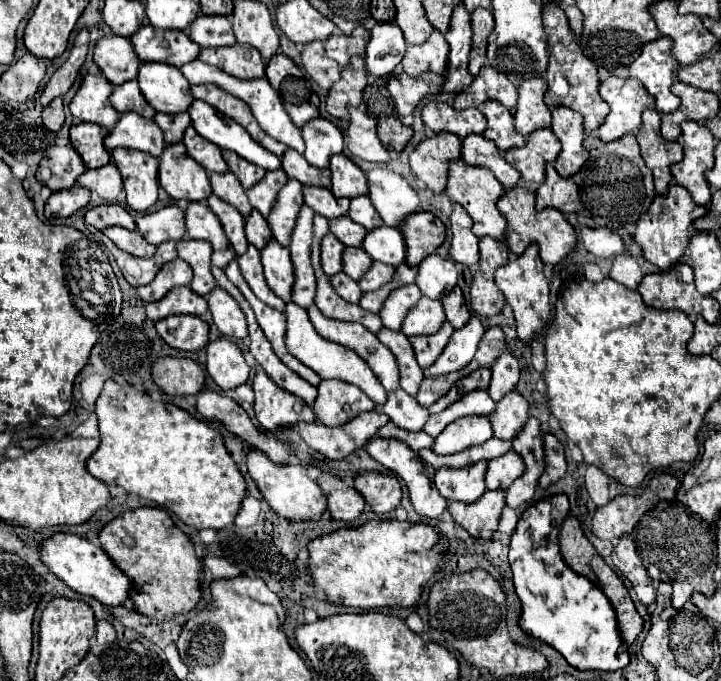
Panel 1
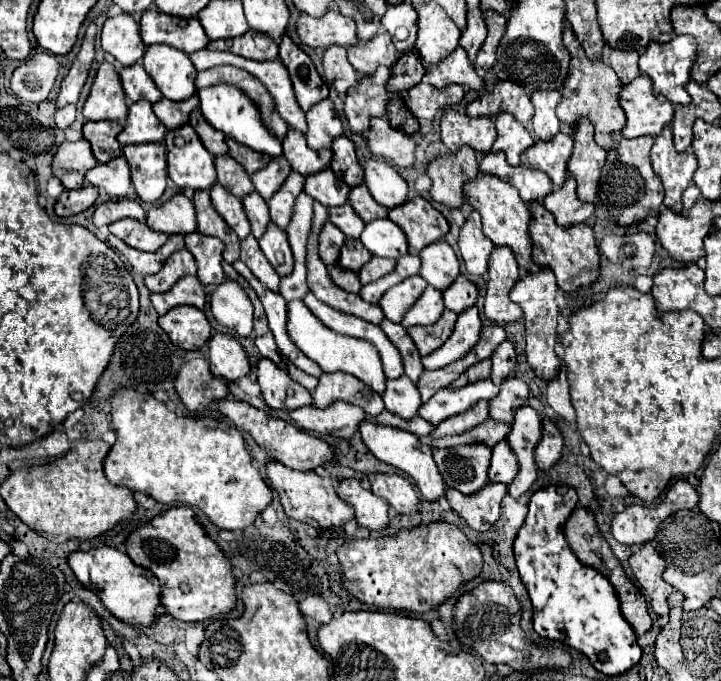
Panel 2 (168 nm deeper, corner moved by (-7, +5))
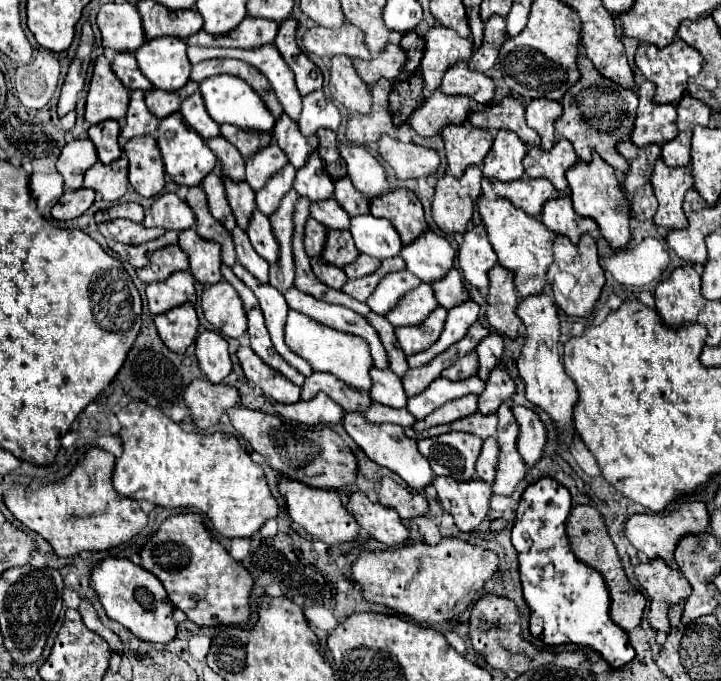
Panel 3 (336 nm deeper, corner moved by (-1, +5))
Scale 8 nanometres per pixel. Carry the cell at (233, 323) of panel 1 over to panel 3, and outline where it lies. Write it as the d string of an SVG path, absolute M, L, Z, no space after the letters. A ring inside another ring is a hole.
M221 280L213 286L205 286L201 300L207 322L219 334L239 338L247 332L247 316L241 298L227 280Z

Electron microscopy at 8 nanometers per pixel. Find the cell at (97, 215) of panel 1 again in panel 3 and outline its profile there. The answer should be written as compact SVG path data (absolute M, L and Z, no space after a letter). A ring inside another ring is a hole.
M125 202L125 204L113 204L105 210L99 210L95 214L95 222L101 224L101 222L107 222L107 220L115 220L115 218L127 218L127 220L133 220L133 222L143 222L143 208L135 202Z

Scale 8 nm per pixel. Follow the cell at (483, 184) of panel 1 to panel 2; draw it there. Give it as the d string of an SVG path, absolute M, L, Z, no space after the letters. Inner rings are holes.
M483 174L465 184L465 196L467 196L467 202L481 214L483 232L487 234L487 238L495 246L511 248L519 262L519 268L529 272L533 268L533 260L531 260L533 244L531 244L531 236L529 236L529 224L531 224L533 216L531 216L529 204L519 198L517 190L511 184L499 180L497 176L483 176Z

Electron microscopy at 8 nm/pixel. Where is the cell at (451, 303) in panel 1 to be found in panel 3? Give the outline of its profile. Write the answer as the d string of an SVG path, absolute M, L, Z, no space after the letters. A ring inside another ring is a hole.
M455 268L445 278L433 282L433 292L435 292L437 302L447 310L469 300L469 290L463 284L463 278Z

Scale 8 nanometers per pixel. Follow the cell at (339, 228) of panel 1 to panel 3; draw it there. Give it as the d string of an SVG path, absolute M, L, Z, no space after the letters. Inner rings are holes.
M335 198L311 202L311 216L331 230L349 230L349 214L337 204Z

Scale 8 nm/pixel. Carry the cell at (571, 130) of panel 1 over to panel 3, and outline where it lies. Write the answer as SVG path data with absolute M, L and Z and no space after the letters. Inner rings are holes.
M593 156L591 162L583 162L579 160L577 166L569 168L567 172L567 182L569 182L569 190L571 190L571 200L573 200L573 208L581 214L581 216L589 216L599 224L601 236L613 246L625 246L631 238L631 216L629 216L629 204L625 200L625 194L619 186L619 180L615 176L615 170L605 164L605 160L601 160L599 156Z

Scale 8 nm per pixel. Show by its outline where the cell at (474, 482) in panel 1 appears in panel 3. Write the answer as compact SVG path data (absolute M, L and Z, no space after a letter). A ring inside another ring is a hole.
M449 432L437 438L419 440L417 444L435 476L449 476L461 482L475 478L475 462L483 444L481 438L465 432Z

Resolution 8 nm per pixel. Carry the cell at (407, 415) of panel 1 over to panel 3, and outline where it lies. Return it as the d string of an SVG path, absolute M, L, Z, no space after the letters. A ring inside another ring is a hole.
M371 368L371 378L373 378L373 388L371 388L371 398L373 402L391 406L391 408L405 408L407 406L407 396L405 390L401 388L401 378L393 376L389 370L379 370Z

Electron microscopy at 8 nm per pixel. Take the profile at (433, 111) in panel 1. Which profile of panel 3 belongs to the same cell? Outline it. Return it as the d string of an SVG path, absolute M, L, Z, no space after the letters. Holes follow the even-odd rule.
M447 124L441 132L447 152L449 172L461 176L467 166L481 164L493 144L493 134L467 124Z

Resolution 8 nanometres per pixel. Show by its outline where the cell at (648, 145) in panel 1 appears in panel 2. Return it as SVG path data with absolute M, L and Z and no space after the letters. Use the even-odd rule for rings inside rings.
M671 128L663 130L651 148L651 162L655 174L661 178L665 188L663 204L675 214L683 212L681 194L693 182L693 174L697 170L697 160L693 154L675 152Z

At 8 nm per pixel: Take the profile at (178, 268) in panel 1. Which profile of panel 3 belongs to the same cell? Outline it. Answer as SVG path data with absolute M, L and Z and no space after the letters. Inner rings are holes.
M175 244L175 246L167 246L153 252L149 258L149 264L137 270L137 276L145 284L165 282L167 276L171 276L177 270L189 270L189 262L185 252Z

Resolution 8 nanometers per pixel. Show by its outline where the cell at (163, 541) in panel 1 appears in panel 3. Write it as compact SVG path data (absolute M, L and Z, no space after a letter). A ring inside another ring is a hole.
M193 512L169 516L139 550L141 566L155 574L167 590L169 602L199 626L237 626L249 620L251 574L207 532L203 518Z

